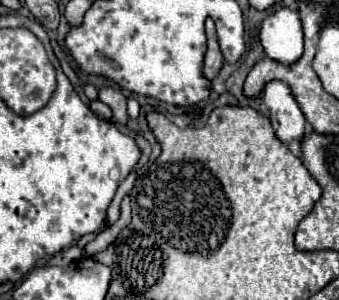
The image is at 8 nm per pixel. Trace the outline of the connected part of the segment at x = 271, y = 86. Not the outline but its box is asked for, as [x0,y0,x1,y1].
[263,81,307,143]

